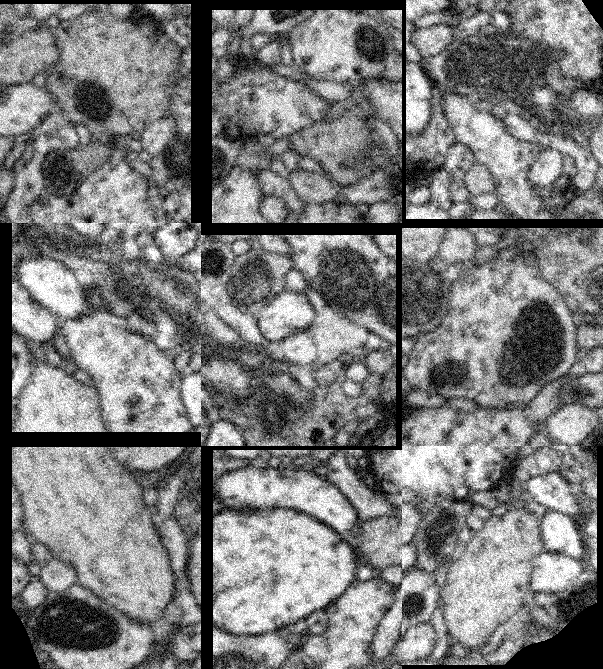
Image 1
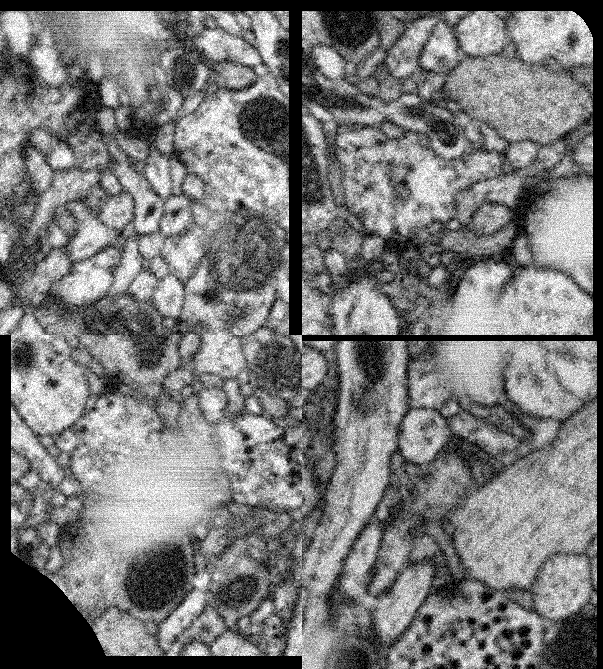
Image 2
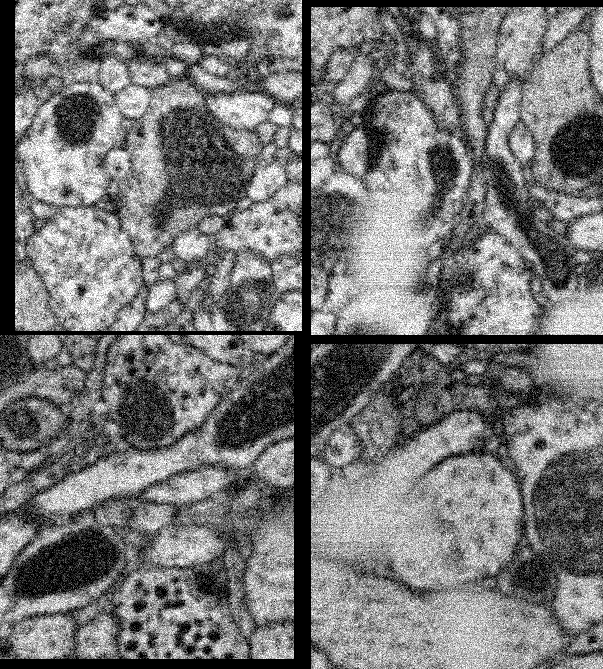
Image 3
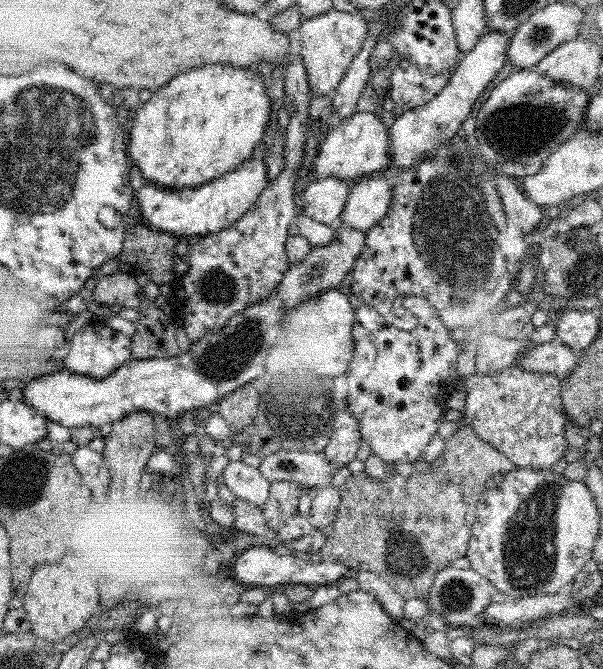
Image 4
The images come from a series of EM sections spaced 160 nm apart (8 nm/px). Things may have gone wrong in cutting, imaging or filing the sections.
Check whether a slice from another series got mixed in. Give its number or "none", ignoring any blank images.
none

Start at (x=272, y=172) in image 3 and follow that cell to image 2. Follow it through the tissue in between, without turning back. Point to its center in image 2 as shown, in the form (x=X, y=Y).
(x=169, y=298)

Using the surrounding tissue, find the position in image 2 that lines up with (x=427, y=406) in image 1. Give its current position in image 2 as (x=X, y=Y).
(x=350, y=208)

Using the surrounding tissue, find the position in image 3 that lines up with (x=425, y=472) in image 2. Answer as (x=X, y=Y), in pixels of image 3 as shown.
(x=268, y=487)

